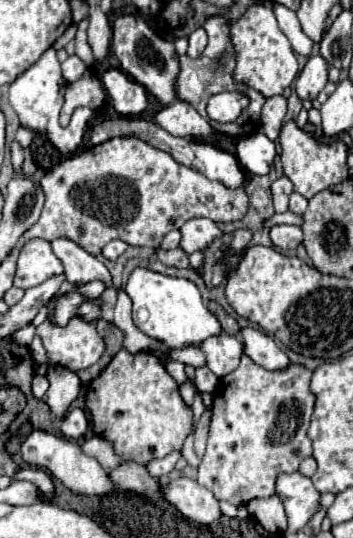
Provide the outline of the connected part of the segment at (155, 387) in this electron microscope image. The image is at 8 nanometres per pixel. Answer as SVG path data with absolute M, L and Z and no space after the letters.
M122 349L100 377L88 385L86 407L92 415L94 433L112 441L120 457L140 465L182 449L184 439L192 431L192 409L184 405L176 381L162 367L160 359L144 351L132 355Z

